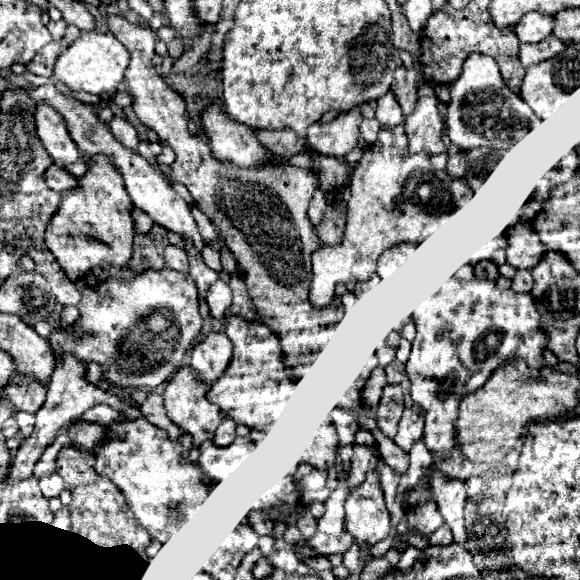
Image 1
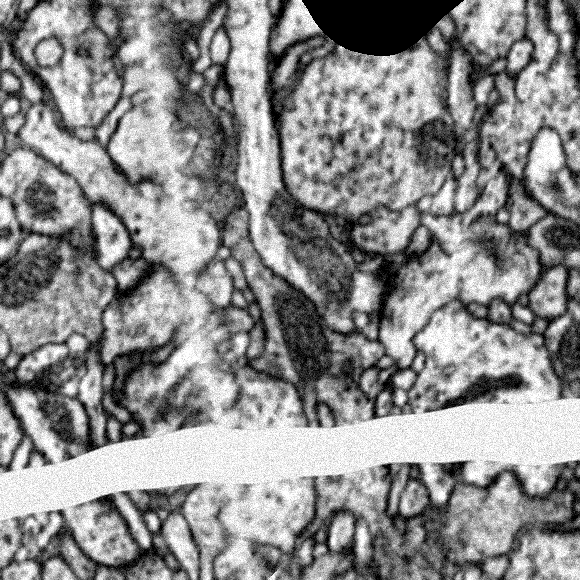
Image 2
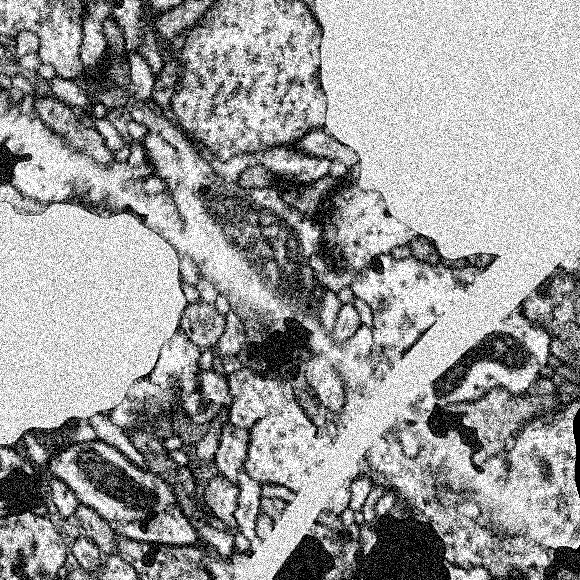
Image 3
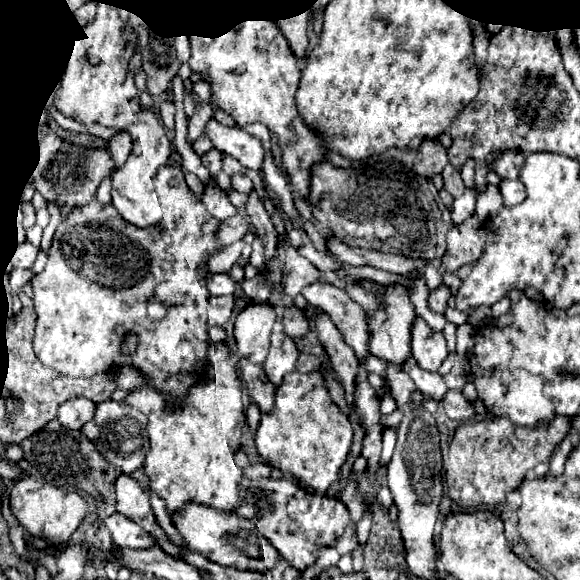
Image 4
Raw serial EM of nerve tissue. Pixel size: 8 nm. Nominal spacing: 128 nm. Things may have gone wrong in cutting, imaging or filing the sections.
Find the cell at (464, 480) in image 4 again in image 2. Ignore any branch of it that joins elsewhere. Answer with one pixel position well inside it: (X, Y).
(478, 523)

